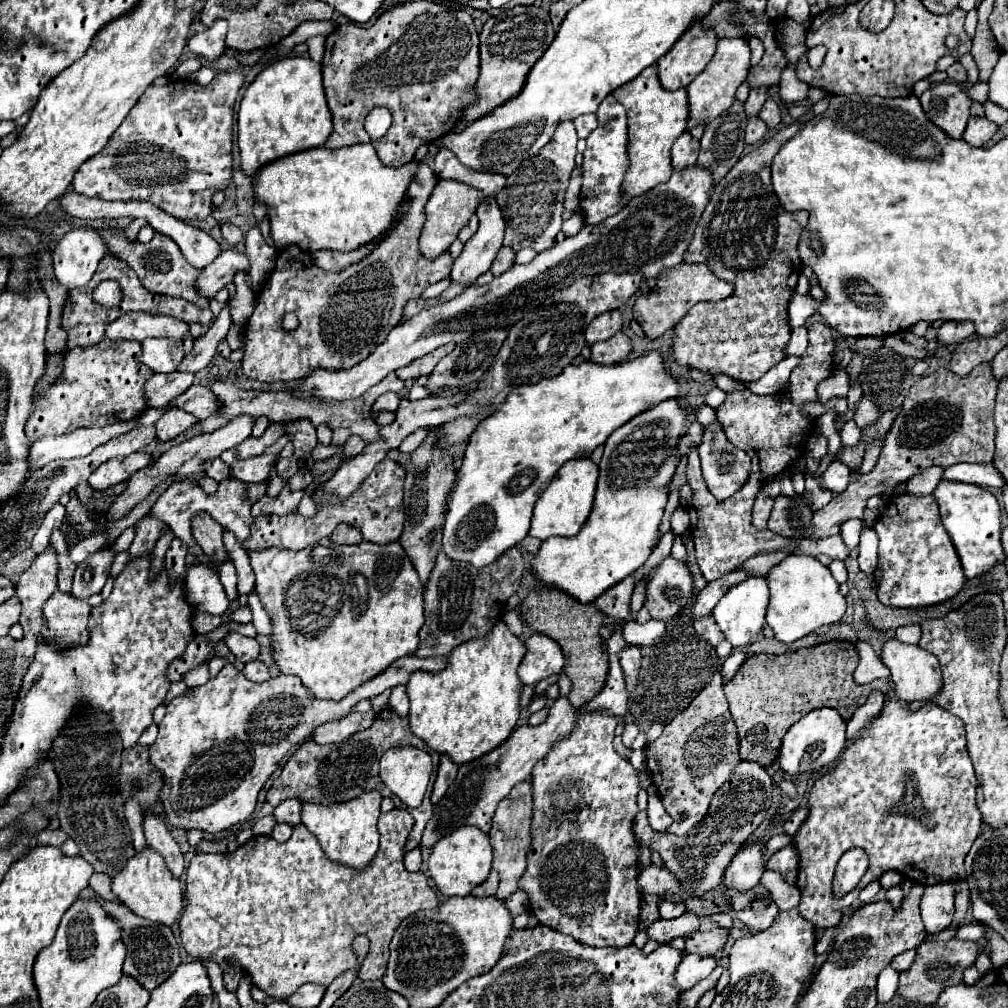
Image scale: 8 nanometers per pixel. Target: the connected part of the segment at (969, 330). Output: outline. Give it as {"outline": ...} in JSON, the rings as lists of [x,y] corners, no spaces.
{"outline":[[[943,322],[943,326],[937,330],[937,348],[953,342],[963,342],[973,336],[973,332],[973,322]]]}

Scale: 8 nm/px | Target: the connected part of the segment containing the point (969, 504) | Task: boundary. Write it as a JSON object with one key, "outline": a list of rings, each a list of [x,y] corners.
{"outline":[[[941,480],[933,496],[937,498],[941,520],[955,544],[967,580],[987,574],[997,564],[1005,562],[1005,554],[1001,546],[1001,508],[997,504],[997,498],[989,490],[975,484]]]}

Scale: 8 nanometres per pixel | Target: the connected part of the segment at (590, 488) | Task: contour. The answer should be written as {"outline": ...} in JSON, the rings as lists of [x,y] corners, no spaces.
{"outline":[[[577,458],[565,462],[565,466],[561,466],[561,470],[555,474],[555,478],[543,490],[543,494],[535,504],[529,536],[539,540],[545,540],[549,536],[575,536],[591,512],[597,476],[599,468],[589,458]]]}

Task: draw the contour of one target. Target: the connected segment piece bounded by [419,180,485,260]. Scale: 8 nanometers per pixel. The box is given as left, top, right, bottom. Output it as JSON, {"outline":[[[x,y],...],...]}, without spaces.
{"outline":[[[439,180],[429,202],[427,202],[427,220],[423,226],[423,234],[421,234],[421,254],[427,258],[437,258],[441,252],[445,252],[451,242],[457,238],[459,230],[469,222],[471,214],[477,210],[477,206],[483,202],[483,192],[465,184],[465,182],[457,182],[457,180]]]}

